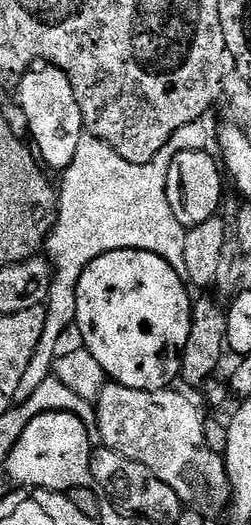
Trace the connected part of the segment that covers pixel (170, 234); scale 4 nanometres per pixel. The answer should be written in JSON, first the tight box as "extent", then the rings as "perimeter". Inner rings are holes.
{"extent":[16,120,213,404],"perimeter":[[[204,120],[185,125],[172,135],[151,161],[137,166],[119,157],[95,136],[82,134],[75,157],[62,174],[61,187],[59,183],[57,222],[45,246],[54,272],[45,306],[47,322],[31,362],[19,381],[16,404],[27,401],[41,383],[52,376],[55,344],[61,333],[76,322],[79,278],[91,261],[108,252],[145,251],[163,257],[173,270],[182,277],[185,275],[187,229],[176,220],[167,202],[167,172],[179,153],[203,151],[210,146],[208,143],[211,143],[213,135],[206,125]]]}

